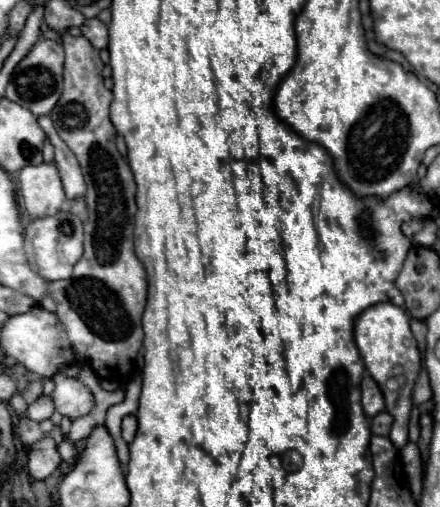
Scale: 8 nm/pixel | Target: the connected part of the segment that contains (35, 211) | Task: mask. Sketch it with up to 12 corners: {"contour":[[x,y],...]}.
{"contour":[[57,164],[19,172],[27,220],[59,212],[65,192]]}

